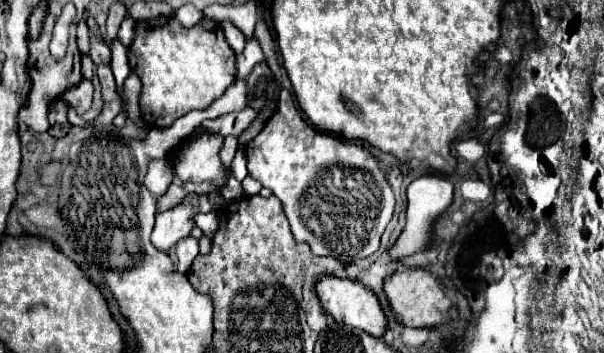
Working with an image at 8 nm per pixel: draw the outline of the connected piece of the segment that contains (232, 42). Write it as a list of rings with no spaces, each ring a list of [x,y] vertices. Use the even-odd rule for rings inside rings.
[[[229,20],[221,22],[221,26],[223,26],[223,32],[225,32],[225,36],[227,36],[229,46],[231,46],[235,52],[243,52],[246,44],[246,38],[243,36],[243,32],[241,32],[233,22],[229,22]]]

